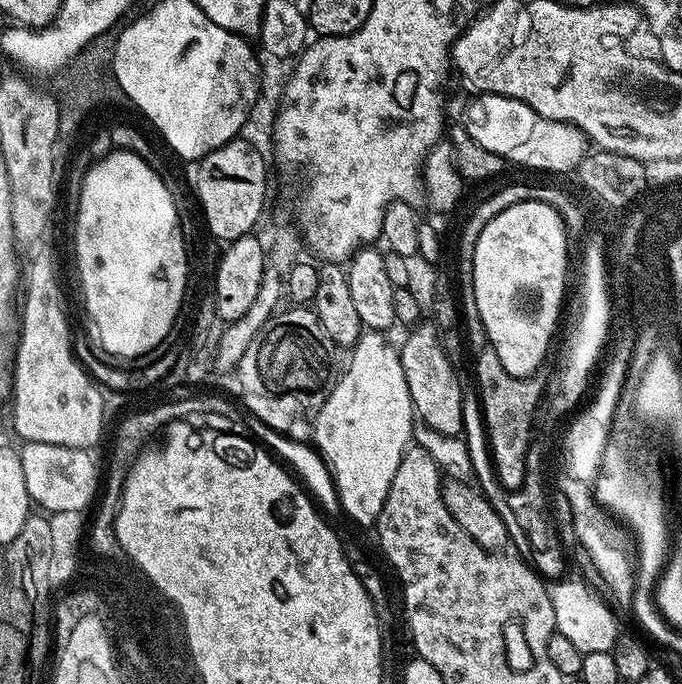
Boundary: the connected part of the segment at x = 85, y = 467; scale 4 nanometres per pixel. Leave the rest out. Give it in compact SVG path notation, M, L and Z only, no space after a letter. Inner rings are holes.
M25 441L19 449L22 458L22 472L25 475L26 490L29 499L36 505L40 504L43 511L49 513L81 513L91 502L94 494L97 495L100 486L100 472L96 470L96 464L87 449L54 446L52 443Z

